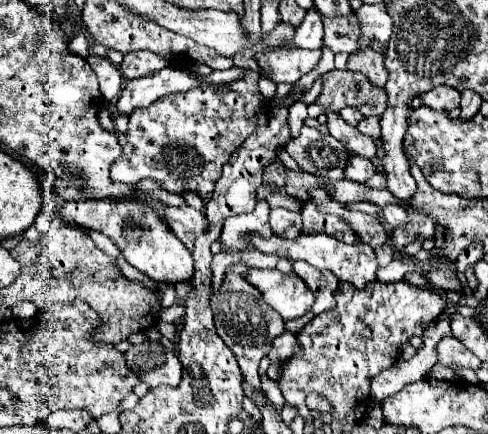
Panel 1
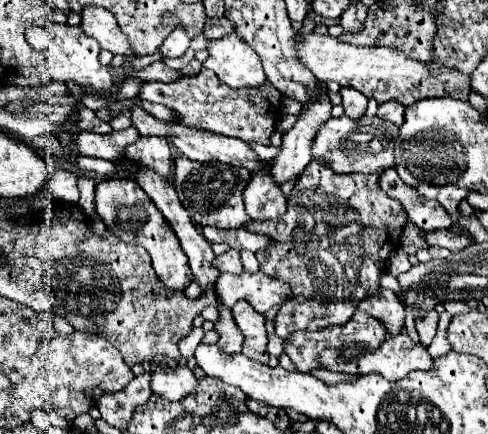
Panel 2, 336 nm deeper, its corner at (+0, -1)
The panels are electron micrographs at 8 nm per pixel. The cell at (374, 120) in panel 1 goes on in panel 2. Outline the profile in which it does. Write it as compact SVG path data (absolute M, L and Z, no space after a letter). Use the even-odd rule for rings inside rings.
M384 103L378 107L378 115L394 125L402 125L404 123L404 107L400 107L400 103Z

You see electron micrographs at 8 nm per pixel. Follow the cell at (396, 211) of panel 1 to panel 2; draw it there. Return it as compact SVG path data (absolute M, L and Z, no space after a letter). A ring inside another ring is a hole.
M440 229L440 231L420 231L420 235L424 237L424 241L428 245L438 245L438 247L446 247L452 253L464 249L470 241L464 235L458 235L454 229Z

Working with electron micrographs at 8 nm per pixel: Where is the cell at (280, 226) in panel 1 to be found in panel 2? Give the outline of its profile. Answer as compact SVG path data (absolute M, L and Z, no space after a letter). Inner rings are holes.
M254 173L244 189L244 205L250 219L278 219L286 213L286 199L270 175Z

